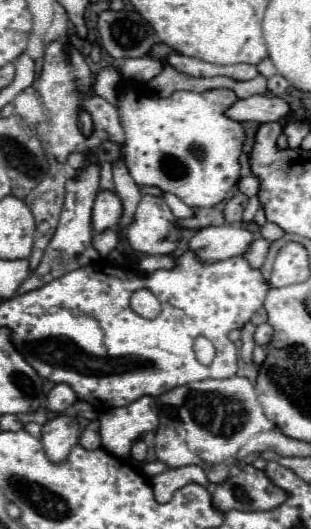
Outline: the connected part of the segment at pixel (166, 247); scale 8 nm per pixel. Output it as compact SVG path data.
M145 194L133 222L127 226L127 242L143 254L171 254L179 242L177 218L161 196Z

